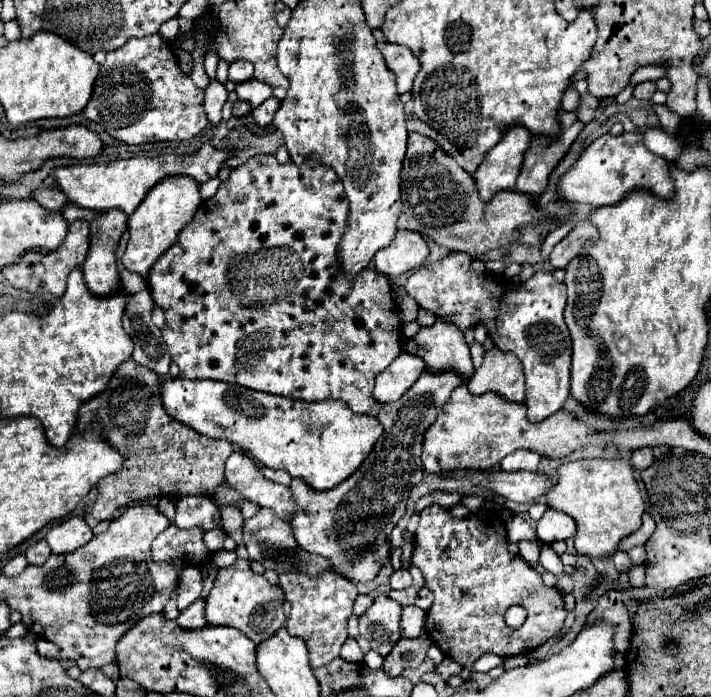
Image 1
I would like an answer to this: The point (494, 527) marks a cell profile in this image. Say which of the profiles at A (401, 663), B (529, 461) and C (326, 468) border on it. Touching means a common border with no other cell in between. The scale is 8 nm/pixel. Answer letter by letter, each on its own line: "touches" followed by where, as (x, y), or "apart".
A: touches (429, 637)
B: apart
C: apart

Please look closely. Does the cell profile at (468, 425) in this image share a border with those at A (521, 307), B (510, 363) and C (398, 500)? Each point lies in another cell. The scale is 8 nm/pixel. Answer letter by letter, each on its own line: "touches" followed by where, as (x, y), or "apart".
A: touches (537, 421)
B: touches (491, 392)
C: touches (432, 423)

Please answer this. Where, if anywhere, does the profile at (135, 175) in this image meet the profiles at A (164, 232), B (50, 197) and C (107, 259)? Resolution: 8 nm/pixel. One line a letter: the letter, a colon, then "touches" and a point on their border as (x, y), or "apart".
A: touches (161, 181)
B: touches (64, 193)
C: touches (116, 209)

